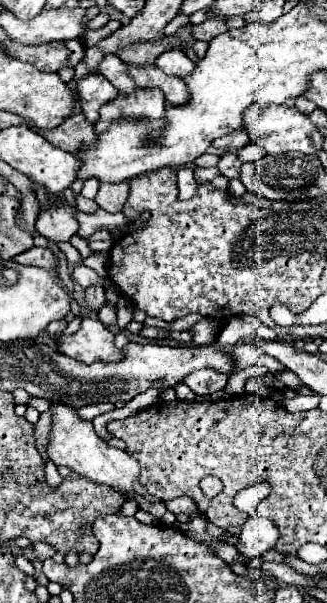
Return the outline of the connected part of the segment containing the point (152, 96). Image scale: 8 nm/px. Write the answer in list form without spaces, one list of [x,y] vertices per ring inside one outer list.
[[[137,88],[133,94],[119,94],[113,102],[105,104],[99,110],[101,118],[95,124],[95,132],[103,134],[109,130],[109,126],[117,120],[163,120],[165,114],[165,96],[157,88]]]

